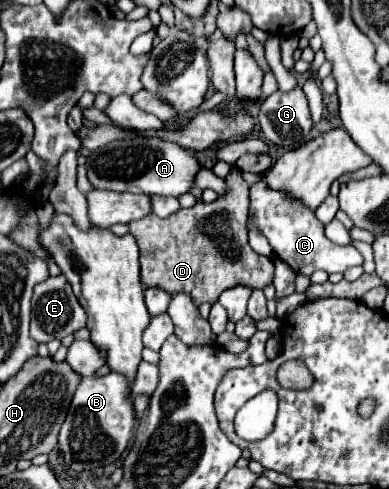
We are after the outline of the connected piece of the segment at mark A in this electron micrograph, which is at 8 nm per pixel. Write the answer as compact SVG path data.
M135 138L135 140L115 140L97 148L87 158L89 182L99 190L151 194L151 196L183 196L195 186L195 176L203 168L199 158L175 142L165 142L159 138Z

